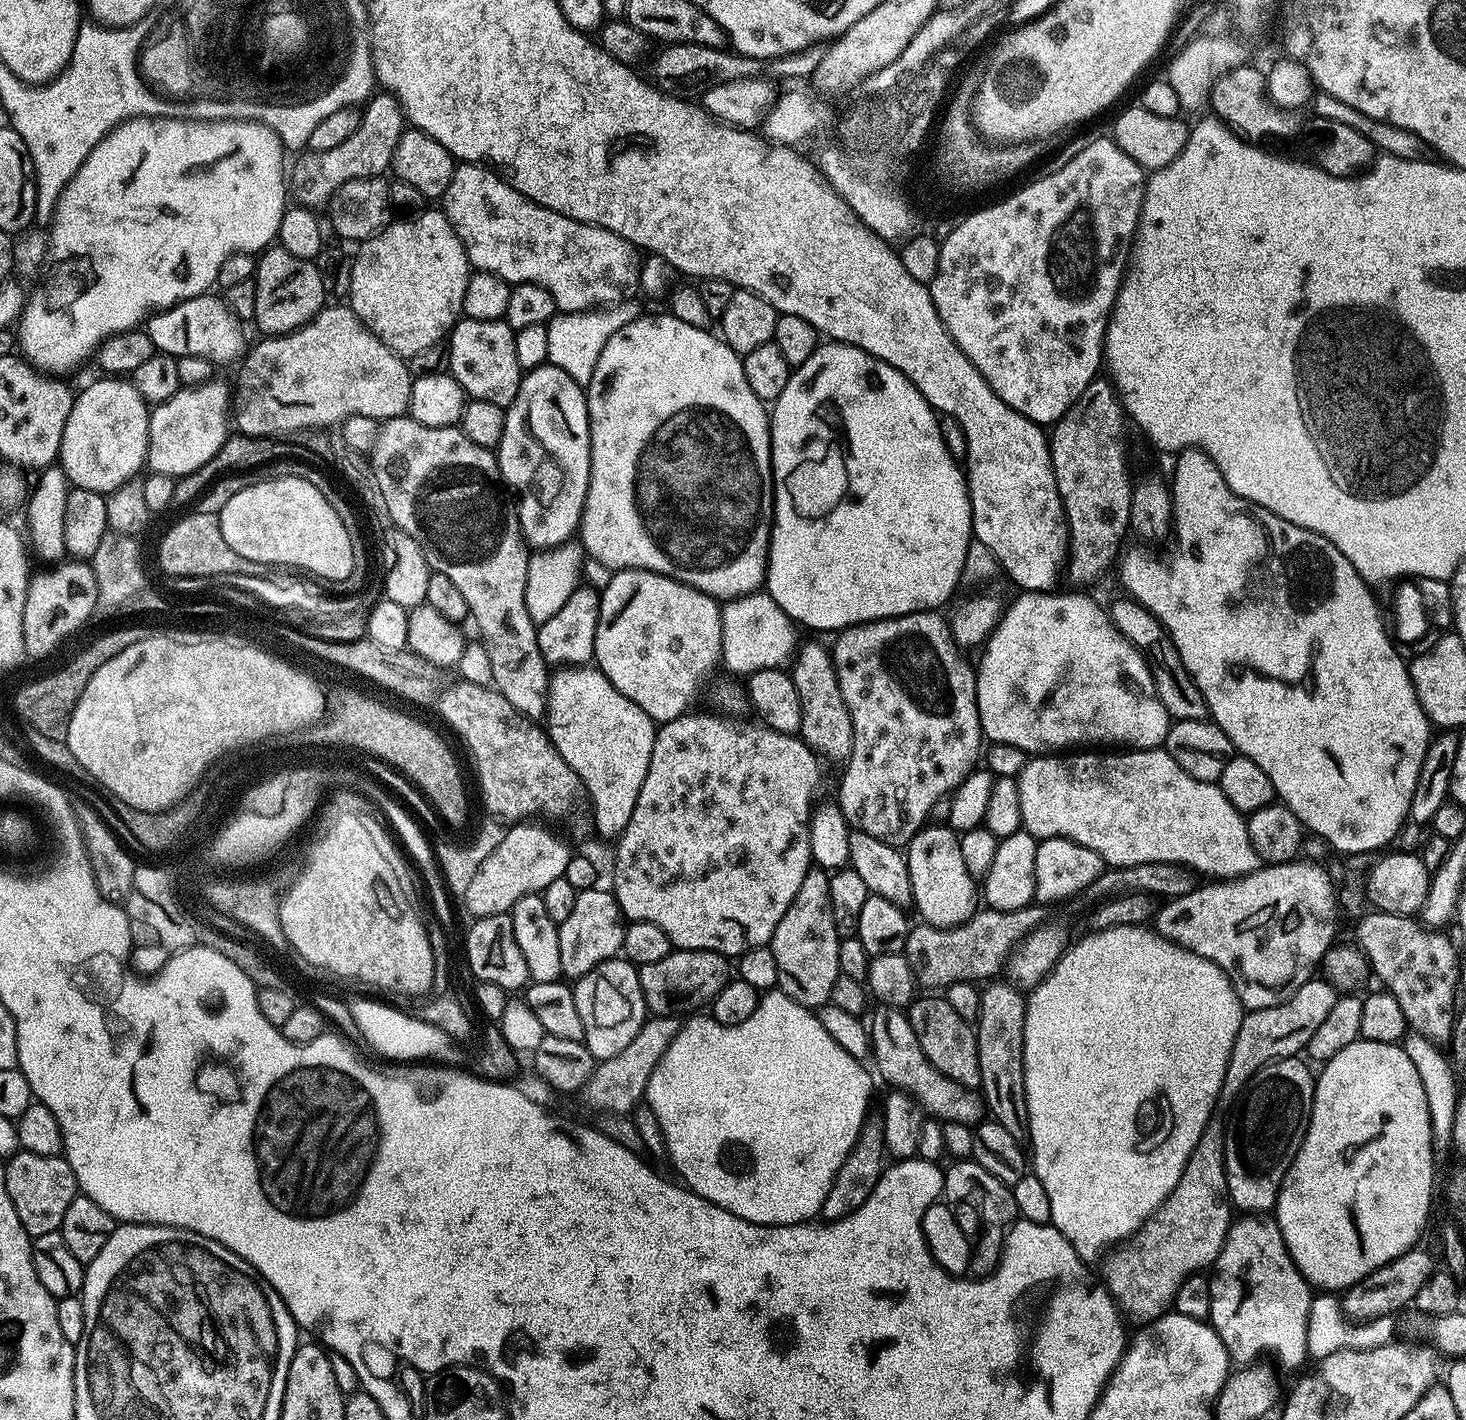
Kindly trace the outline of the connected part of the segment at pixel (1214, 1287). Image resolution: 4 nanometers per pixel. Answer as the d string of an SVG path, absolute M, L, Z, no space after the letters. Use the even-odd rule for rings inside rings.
M1244 1214L1233 1219L1228 1226L1222 1250L1211 1269L1210 1279L1212 1282L1210 1286L1210 1298L1212 1299L1210 1323L1222 1338L1229 1357L1233 1361L1252 1362L1263 1357L1260 1356L1263 1352L1273 1352L1286 1367L1296 1368L1303 1360L1309 1359L1306 1330L1314 1292L1290 1258L1280 1233L1280 1227L1277 1226L1271 1215Z

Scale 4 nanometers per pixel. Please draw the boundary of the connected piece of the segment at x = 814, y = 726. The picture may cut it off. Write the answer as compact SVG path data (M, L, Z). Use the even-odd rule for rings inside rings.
M808 644L803 648L804 645L795 657L796 666L790 670L802 702L802 722L798 735L817 757L843 765L852 753L852 723L846 710L846 702L842 698L842 690L838 690L838 678L832 666L832 657L829 649L820 644Z

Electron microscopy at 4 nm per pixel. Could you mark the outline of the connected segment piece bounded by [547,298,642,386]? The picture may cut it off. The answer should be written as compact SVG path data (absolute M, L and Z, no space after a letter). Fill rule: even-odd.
M632 298L623 302L612 302L595 310L560 312L547 323L549 334L547 363L566 370L566 374L570 374L570 378L574 378L576 384L588 385L590 378L594 378L594 366L598 366L602 346L606 346L608 339L618 330L622 330L622 326L634 322L641 314L642 308L639 308Z

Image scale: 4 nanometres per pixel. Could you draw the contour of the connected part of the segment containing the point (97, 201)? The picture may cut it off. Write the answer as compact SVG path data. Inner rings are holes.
M136 116L132 120L126 120L122 124L117 124L113 132L108 133L102 142L98 142L98 146L94 146L94 150L90 150L90 154L82 162L82 166L56 199L56 208L53 209L50 217L50 227L48 232L48 249L44 252L44 269L40 272L40 285L31 293L27 293L24 301L24 310L20 313L18 321L18 348L22 353L23 359L27 360L37 372L41 374L62 374L58 372L72 372L79 364L84 364L88 359L97 355L98 349L105 341L112 336L118 336L123 332L131 332L139 329L153 314L165 309L172 308L176 304L182 303L195 296L203 296L209 291L208 287L213 287L218 278L218 270L222 270L222 262L226 262L226 258L230 258L234 254L259 254L269 247L277 239L280 223L286 211L286 203L284 204L284 192L286 196L286 164L284 168L284 155L286 149L276 131L269 124L261 124L258 120L198 120L195 118L177 118L174 116Z

